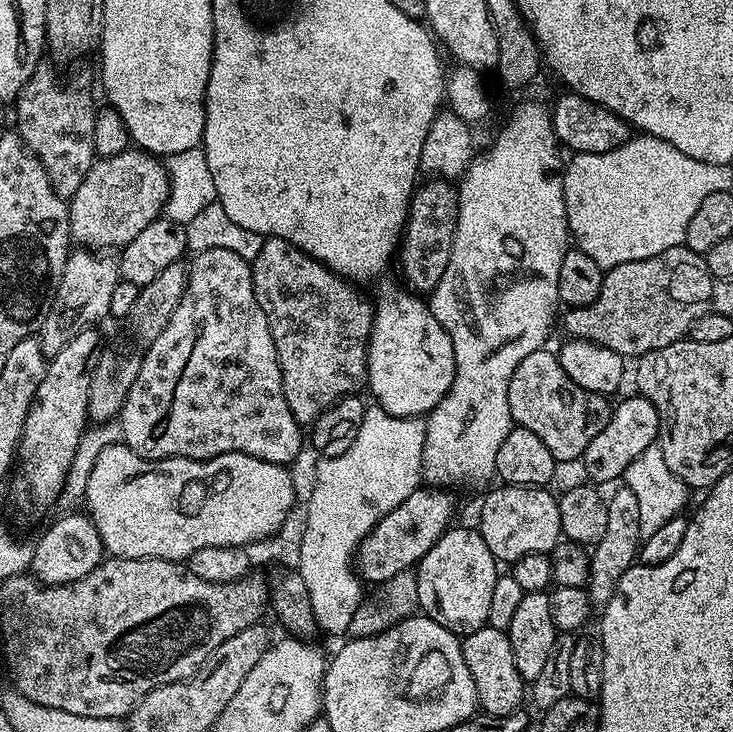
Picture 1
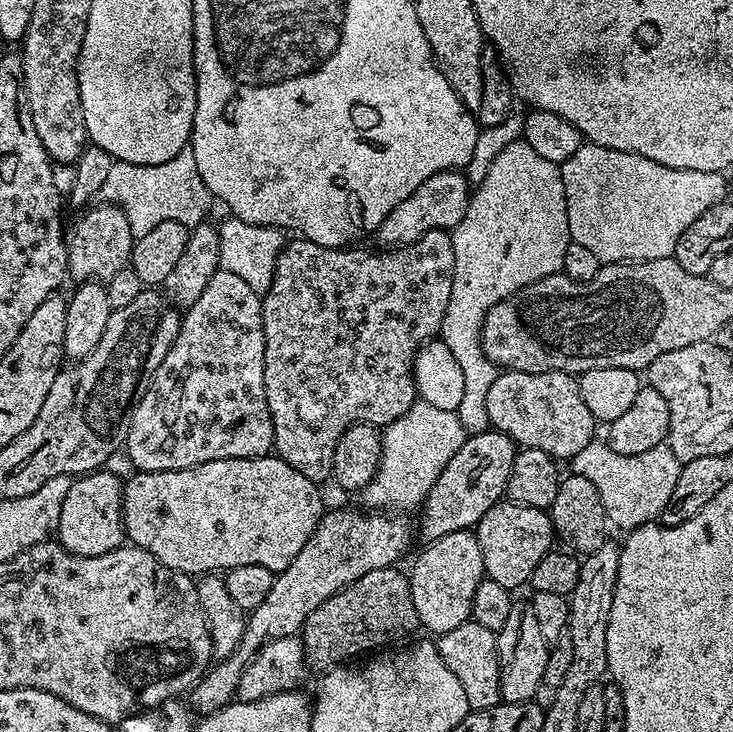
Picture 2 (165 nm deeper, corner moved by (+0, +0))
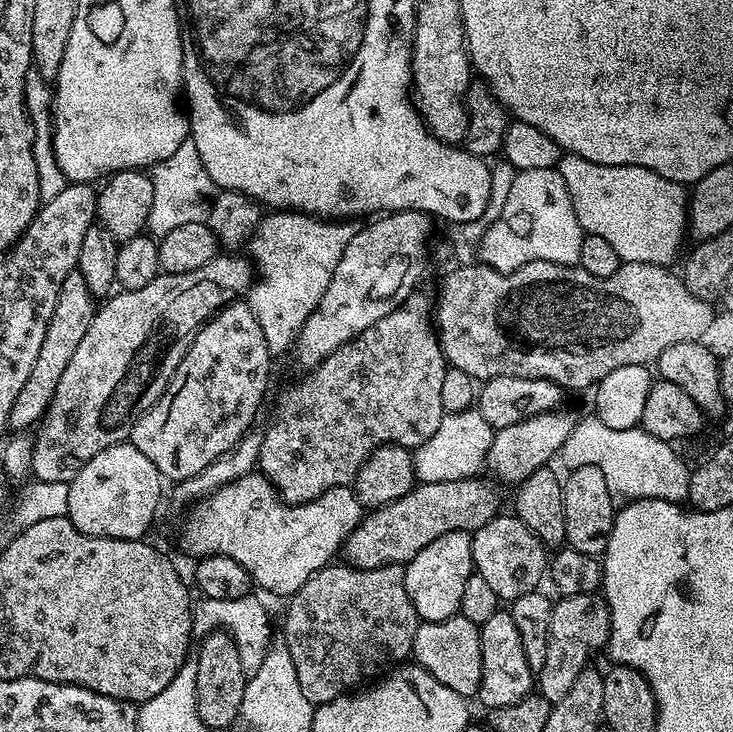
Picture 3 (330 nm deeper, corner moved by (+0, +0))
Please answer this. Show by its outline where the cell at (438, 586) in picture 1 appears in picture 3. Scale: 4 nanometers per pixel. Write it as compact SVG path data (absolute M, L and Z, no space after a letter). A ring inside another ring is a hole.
M451 532L442 534L442 538L434 538L430 546L422 546L418 554L404 565L404 585L406 594L410 594L410 602L414 602L414 610L421 621L442 622L446 618L457 615L462 602L462 593L466 582L474 575L472 567L472 533Z

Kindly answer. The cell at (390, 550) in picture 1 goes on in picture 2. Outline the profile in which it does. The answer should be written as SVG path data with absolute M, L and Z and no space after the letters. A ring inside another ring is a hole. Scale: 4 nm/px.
M489 430L469 435L458 454L454 454L454 458L446 462L446 470L442 470L438 482L434 482L430 494L419 509L419 539L421 536L424 542L431 542L446 534L475 529L482 514L486 514L490 506L505 499L517 451L518 445L501 432Z

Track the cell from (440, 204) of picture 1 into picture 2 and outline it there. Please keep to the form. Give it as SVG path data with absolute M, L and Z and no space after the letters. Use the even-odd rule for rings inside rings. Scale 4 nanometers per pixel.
M439 228L438 230L430 230L426 234L422 234L420 240L415 240L413 244L402 244L393 247L391 250L380 250L384 252L363 252L360 246L345 246L342 248L327 248L326 246L318 246L314 242L303 238L292 238L285 243L281 252L277 256L277 264L274 266L273 281L267 292L262 296L262 326L264 327L264 341L266 342L266 354L264 355L264 381L266 382L266 402L270 406L270 414L274 422L274 452L280 459L286 461L290 466L294 466L294 470L298 470L298 474L302 474L306 478L310 478L314 482L329 479L332 476L332 467L334 466L334 446L338 446L338 438L342 438L342 434L351 426L351 424L375 424L377 426L386 426L390 422L394 422L398 418L402 418L402 414L406 414L410 410L410 406L414 406L418 399L416 391L416 380L412 376L412 364L416 360L417 351L424 347L429 340L433 339L439 333L442 326L442 318L446 318L446 306L450 306L450 286L454 286L454 242L452 241L451 231Z

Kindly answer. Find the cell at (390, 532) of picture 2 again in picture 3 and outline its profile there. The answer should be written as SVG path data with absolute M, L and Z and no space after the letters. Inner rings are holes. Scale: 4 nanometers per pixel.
M480 479L417 483L402 498L369 511L344 541L343 559L353 568L405 565L418 554L418 550L422 550L422 546L430 546L430 542L442 538L442 534L478 531L501 511L501 489L491 479Z

